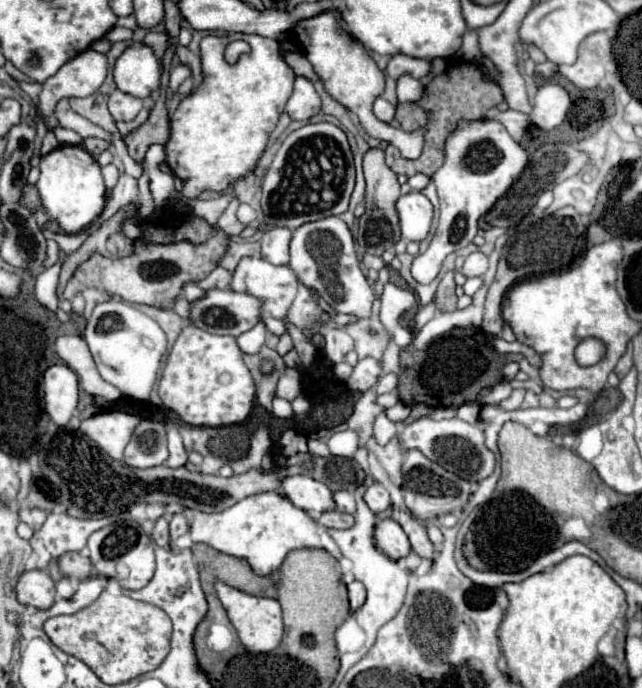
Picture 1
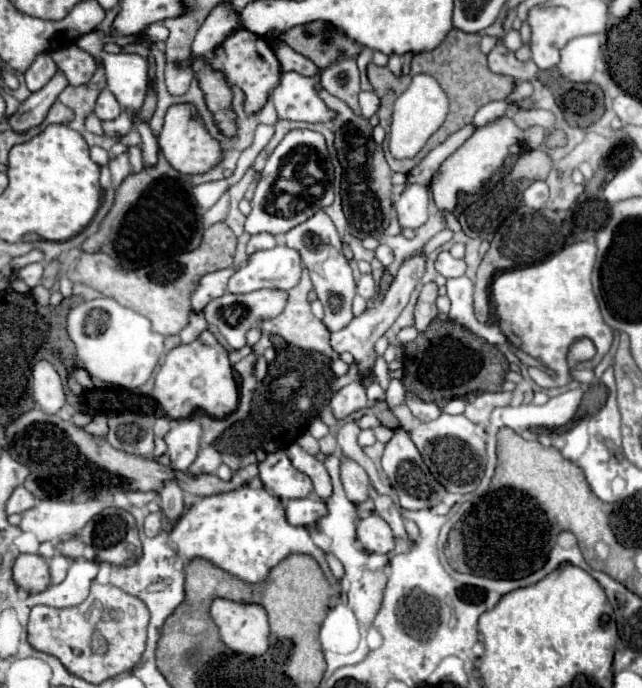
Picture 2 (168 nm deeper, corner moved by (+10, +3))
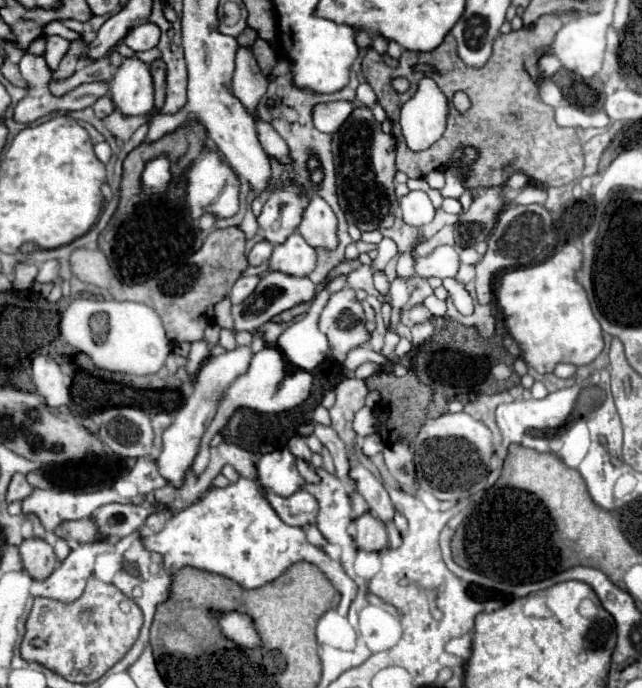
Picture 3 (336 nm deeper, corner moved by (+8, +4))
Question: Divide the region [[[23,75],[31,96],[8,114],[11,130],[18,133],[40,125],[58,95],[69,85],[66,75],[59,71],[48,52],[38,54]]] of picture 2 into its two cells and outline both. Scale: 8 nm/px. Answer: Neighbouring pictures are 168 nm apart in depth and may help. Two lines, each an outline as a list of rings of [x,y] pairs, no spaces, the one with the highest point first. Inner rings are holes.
[[[51,53],[38,54],[34,62],[23,73],[30,93],[39,92],[58,71],[58,66],[52,59]]]
[[[58,71],[39,92],[31,93],[27,100],[8,114],[11,130],[24,133],[42,123],[50,108],[57,101],[58,95],[68,87],[64,72]]]

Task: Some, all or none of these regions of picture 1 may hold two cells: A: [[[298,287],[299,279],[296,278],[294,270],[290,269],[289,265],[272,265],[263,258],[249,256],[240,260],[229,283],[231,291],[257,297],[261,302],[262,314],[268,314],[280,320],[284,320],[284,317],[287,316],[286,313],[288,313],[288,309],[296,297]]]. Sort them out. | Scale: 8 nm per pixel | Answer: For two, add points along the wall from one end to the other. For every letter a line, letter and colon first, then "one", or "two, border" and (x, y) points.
A: one

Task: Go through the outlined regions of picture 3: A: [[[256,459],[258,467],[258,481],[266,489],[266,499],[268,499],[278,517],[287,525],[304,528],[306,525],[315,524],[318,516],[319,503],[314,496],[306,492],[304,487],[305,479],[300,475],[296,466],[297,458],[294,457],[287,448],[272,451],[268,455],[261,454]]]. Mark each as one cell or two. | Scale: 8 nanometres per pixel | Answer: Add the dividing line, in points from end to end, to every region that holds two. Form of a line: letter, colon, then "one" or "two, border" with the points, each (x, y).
A: two, border (301, 489), (289, 496), (282, 496), (271, 490), (266, 491)

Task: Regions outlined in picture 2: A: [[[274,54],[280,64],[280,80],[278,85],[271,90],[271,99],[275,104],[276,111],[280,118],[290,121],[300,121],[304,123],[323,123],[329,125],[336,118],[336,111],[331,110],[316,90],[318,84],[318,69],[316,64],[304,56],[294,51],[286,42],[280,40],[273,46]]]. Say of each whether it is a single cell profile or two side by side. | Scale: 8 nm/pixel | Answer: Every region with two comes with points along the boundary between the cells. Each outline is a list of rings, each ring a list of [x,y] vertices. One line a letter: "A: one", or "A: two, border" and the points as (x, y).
A: two, border (281, 72), (292, 70), (307, 76), (317, 76)

